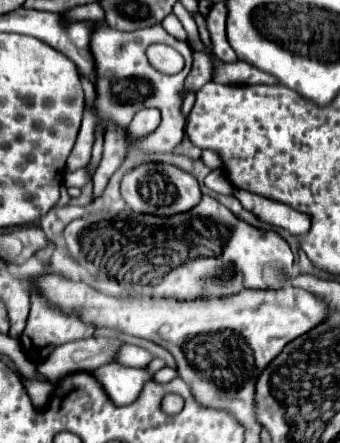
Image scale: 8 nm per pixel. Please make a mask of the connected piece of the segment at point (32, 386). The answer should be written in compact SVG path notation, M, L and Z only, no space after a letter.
M22 376L22 382L24 382L24 388L26 388L32 404L36 408L46 406L46 402L50 400L50 396L54 392L54 386L50 382L42 382L42 380L36 380L36 378L24 378L24 376Z

